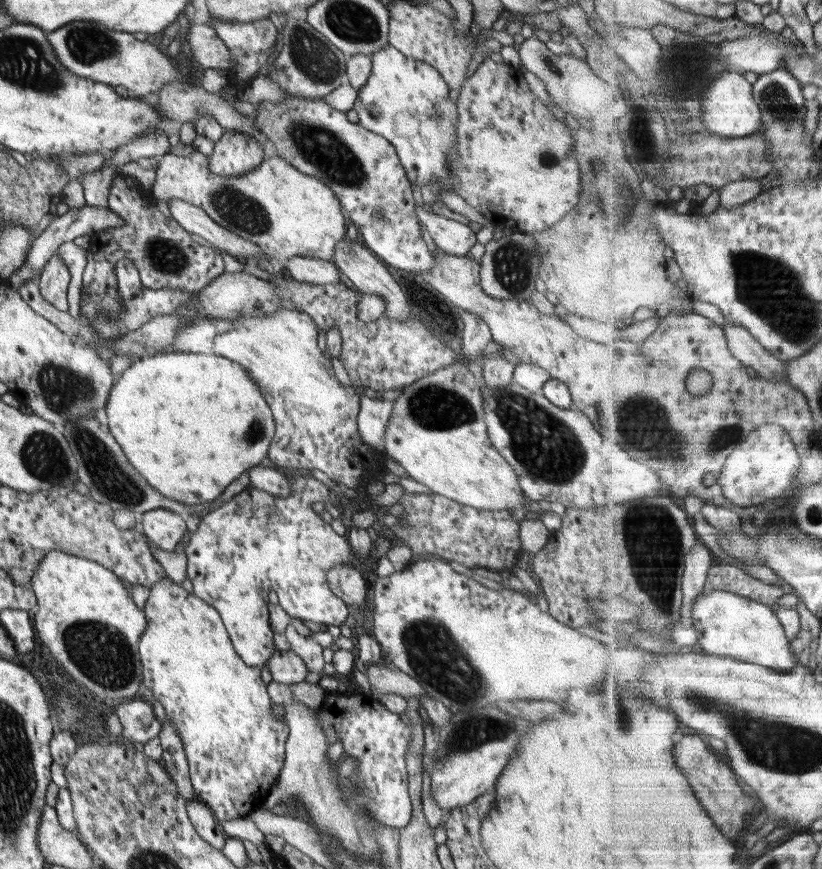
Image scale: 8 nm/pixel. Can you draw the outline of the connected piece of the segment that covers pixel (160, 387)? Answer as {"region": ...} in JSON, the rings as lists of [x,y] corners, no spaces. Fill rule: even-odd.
{"region":[[[162,352],[155,355],[146,355],[140,359],[136,358],[134,362],[126,368],[122,376],[114,382],[114,387],[108,395],[108,403],[104,406],[104,413],[108,418],[108,428],[114,434],[116,442],[122,446],[124,454],[128,456],[128,462],[132,464],[137,472],[140,472],[150,486],[154,486],[161,495],[167,496],[172,500],[183,502],[189,505],[204,504],[215,501],[221,494],[232,484],[234,480],[240,478],[240,475],[246,470],[259,465],[264,458],[268,457],[268,449],[270,442],[275,437],[276,428],[274,428],[274,416],[270,412],[264,396],[260,394],[260,390],[254,384],[254,377],[241,364],[216,356],[215,354],[196,354],[185,352]]]}

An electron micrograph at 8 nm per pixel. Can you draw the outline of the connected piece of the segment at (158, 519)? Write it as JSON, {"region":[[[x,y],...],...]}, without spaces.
{"region":[[[171,509],[149,510],[140,520],[141,531],[149,542],[168,552],[172,552],[176,544],[185,542],[189,535],[185,520]]]}

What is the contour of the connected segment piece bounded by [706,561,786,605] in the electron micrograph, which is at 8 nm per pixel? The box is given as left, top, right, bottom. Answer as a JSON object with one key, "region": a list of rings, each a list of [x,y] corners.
{"region":[[[720,561],[718,565],[712,567],[706,588],[706,591],[708,592],[714,592],[717,590],[729,590],[730,592],[742,594],[742,596],[754,598],[769,605],[773,605],[776,600],[780,600],[780,598],[786,594],[786,588],[784,588],[784,586],[769,583],[761,578],[752,576],[747,570],[744,570],[738,565],[722,561]]]}

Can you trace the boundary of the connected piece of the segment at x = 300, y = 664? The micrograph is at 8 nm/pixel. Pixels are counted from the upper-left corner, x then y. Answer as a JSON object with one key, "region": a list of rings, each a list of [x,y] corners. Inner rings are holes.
{"region":[[[274,650],[265,665],[270,669],[274,682],[287,685],[304,682],[309,672],[304,660],[292,650]]]}

